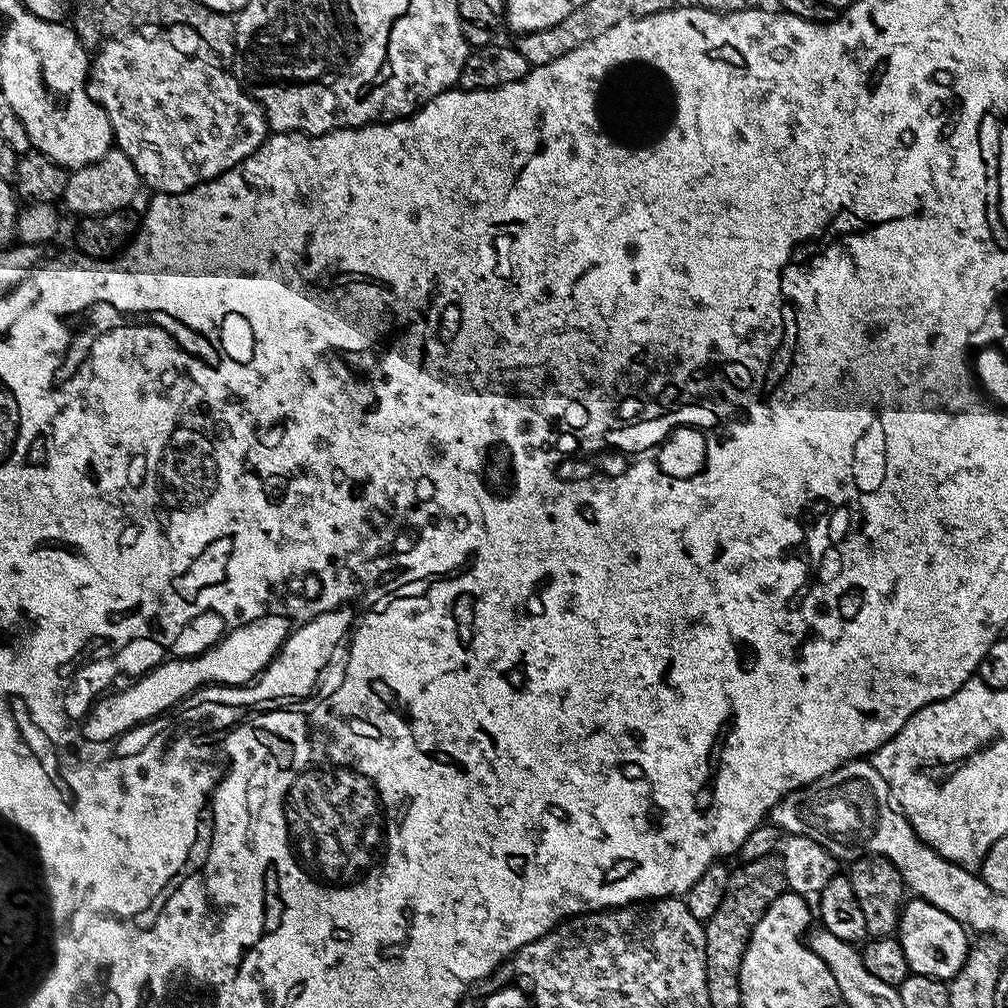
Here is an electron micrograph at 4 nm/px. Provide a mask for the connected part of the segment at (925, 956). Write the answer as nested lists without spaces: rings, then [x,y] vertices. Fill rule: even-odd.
[[[912,898],[900,909],[898,939],[902,954],[906,954],[909,973],[917,976],[931,976],[933,980],[950,982],[962,970],[970,947],[969,933],[950,914],[938,910],[930,902]]]

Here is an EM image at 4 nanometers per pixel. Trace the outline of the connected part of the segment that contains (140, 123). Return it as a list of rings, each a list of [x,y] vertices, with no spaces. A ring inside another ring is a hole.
[[[133,30],[119,38],[108,38],[99,45],[94,59],[90,64],[90,75],[88,77],[88,92],[92,95],[92,101],[99,104],[100,109],[108,116],[108,121],[112,127],[112,138],[115,147],[124,151],[126,158],[134,162],[134,170],[138,170],[141,181],[148,184],[156,194],[179,194],[189,192],[191,188],[197,188],[199,184],[205,184],[208,180],[215,180],[223,172],[228,172],[235,168],[237,164],[254,154],[263,140],[267,140],[270,135],[268,120],[264,116],[260,103],[245,92],[240,81],[236,79],[231,71],[225,70],[219,63],[211,62],[207,64],[204,60],[195,60],[192,56],[187,56],[180,48],[175,48],[168,40],[151,40],[144,36],[143,31]]]

